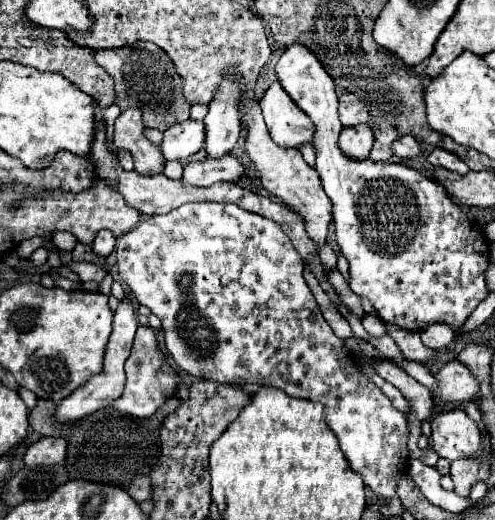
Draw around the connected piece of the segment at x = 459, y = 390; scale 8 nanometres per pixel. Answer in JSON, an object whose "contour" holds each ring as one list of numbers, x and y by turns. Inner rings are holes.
{"contour":[[451,360,443,364,443,368,435,374,435,380,437,380,437,386,431,392,431,398,435,404,467,402,477,398,477,392,479,392,477,380,459,360]]}

